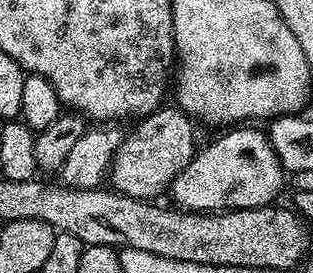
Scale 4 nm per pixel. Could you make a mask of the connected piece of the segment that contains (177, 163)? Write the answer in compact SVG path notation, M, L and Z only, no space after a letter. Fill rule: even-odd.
M172 104L161 105L148 117L135 123L132 135L125 137L112 158L110 186L118 194L145 200L159 199L159 194L169 189L172 181L182 172L198 149L197 123L183 110Z

